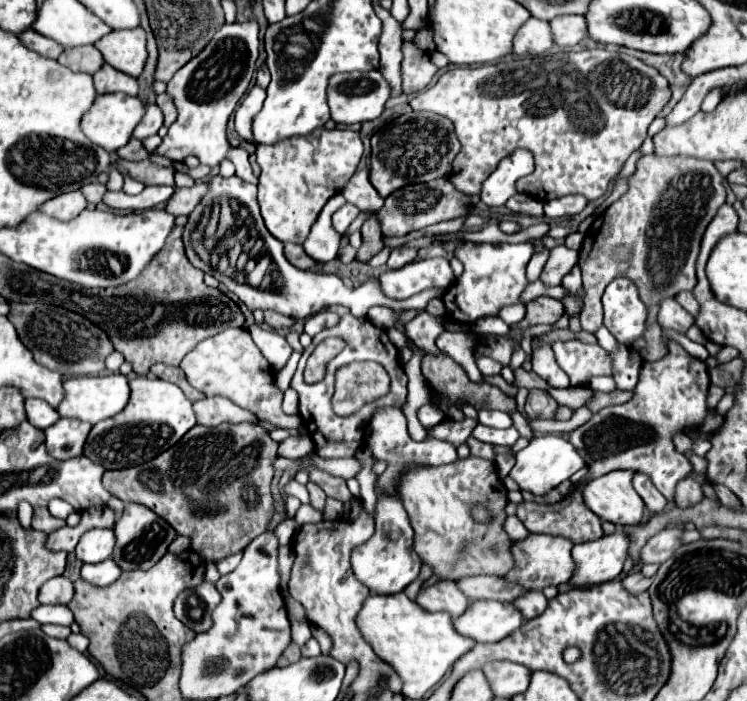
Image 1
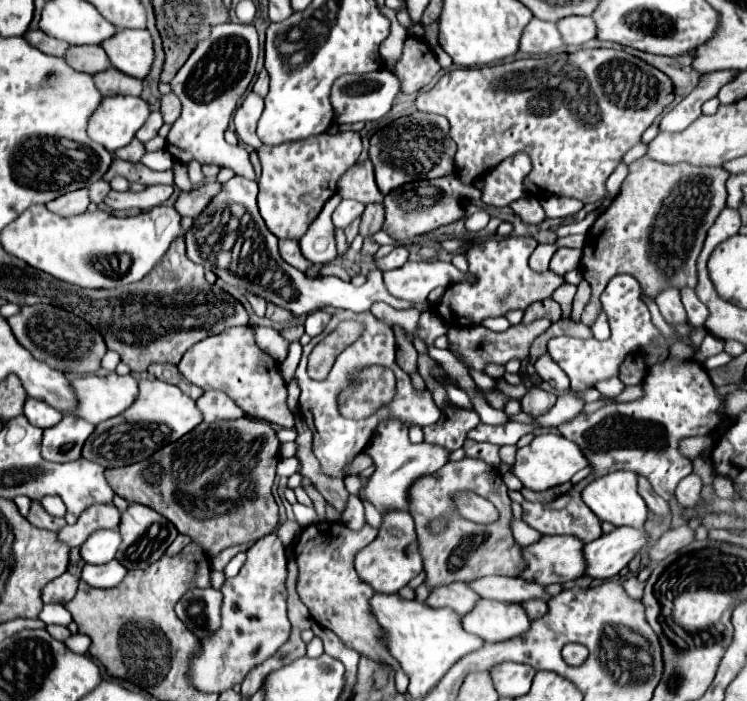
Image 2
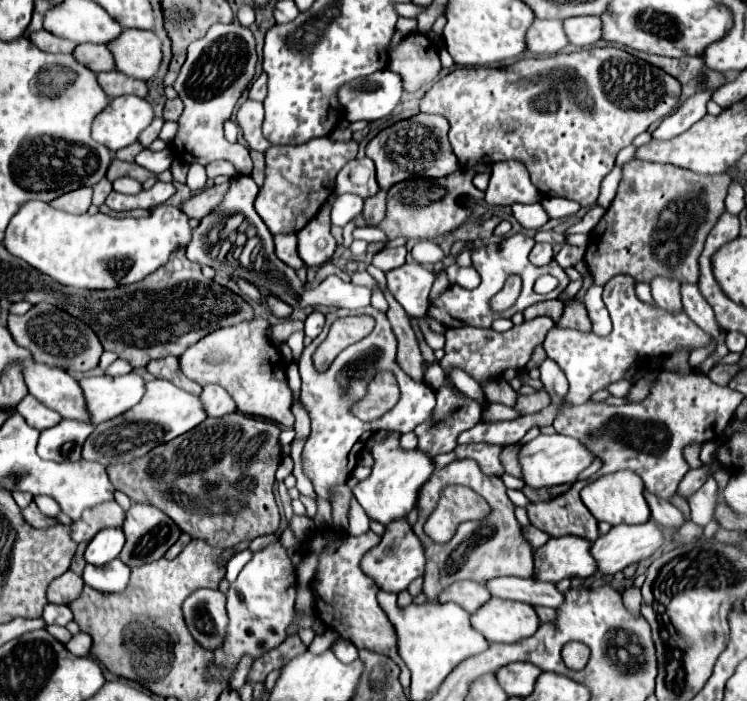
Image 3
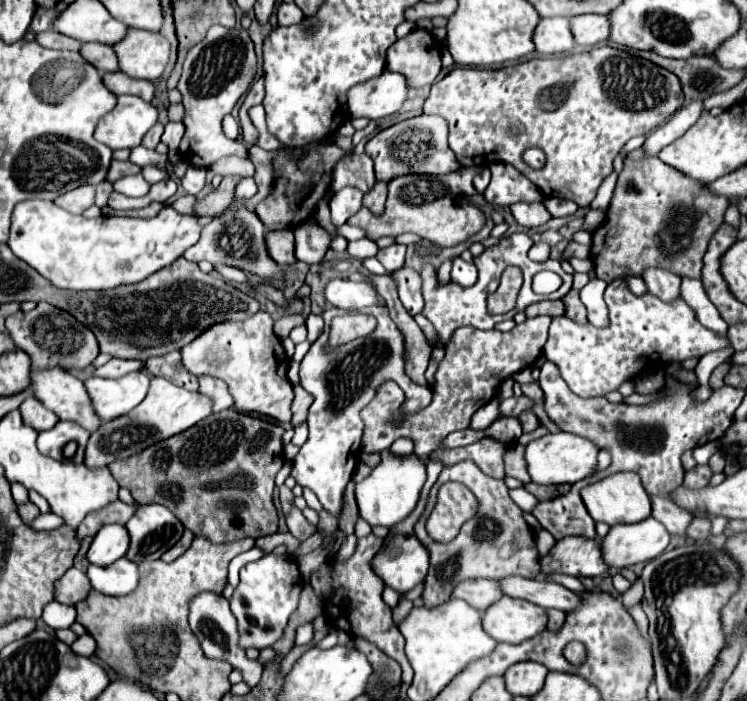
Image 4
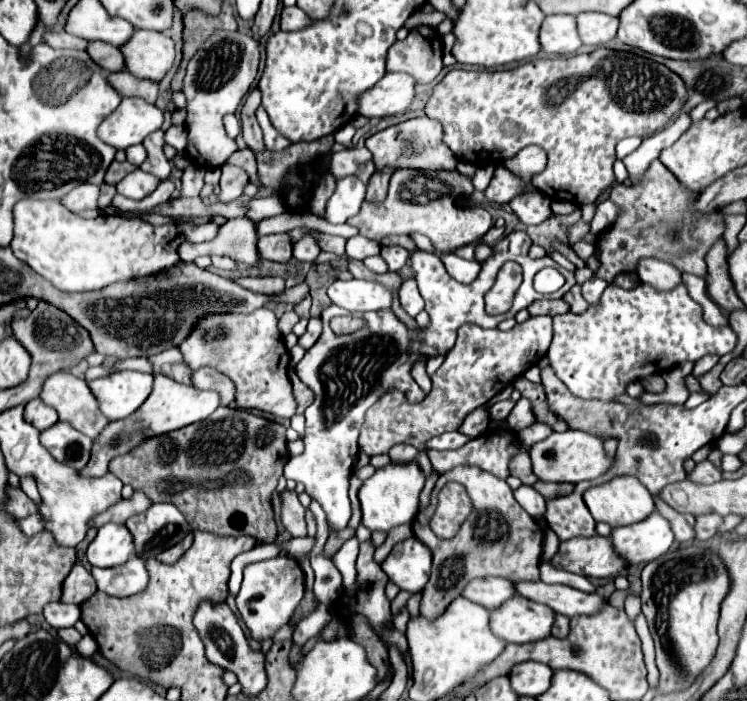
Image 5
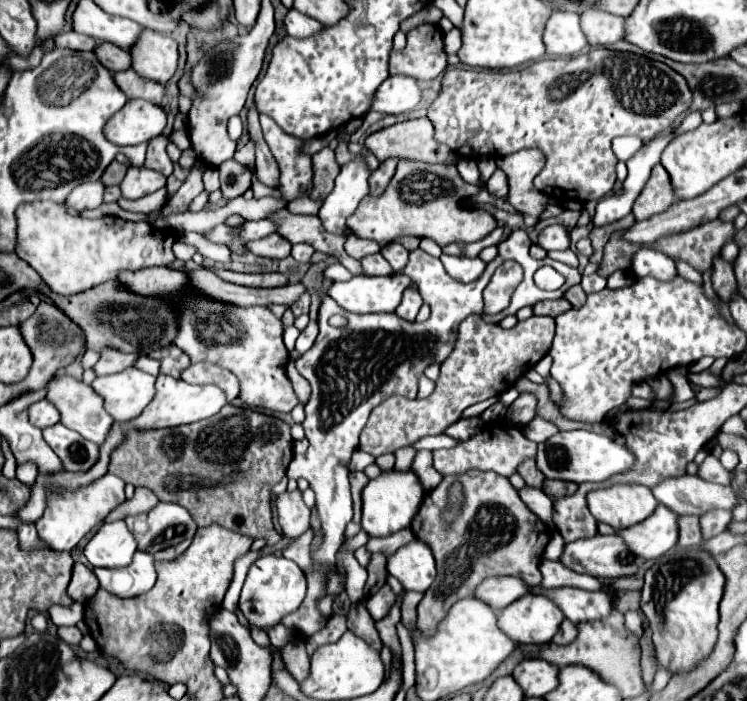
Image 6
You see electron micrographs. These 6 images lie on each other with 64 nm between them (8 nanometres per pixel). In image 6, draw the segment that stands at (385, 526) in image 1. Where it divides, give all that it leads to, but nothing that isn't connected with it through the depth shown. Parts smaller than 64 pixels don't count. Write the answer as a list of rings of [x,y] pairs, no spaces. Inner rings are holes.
[[[414,538],[388,556],[386,570],[390,576],[398,578],[404,590],[426,592],[430,588],[430,582],[434,580],[436,566],[432,550],[424,542],[418,542],[418,538]]]

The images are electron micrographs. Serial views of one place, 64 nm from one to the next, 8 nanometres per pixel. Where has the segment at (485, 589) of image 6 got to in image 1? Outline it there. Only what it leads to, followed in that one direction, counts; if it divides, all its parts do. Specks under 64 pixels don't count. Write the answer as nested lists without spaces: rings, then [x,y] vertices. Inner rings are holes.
[[[450,580],[426,586],[418,592],[416,602],[428,612],[448,612],[452,618],[464,614],[464,610],[470,606],[470,598],[466,598]]]

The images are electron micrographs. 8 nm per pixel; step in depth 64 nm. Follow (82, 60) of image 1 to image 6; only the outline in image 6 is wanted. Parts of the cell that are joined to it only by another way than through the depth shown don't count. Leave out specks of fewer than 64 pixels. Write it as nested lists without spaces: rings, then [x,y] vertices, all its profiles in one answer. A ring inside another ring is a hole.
[[[98,42],[94,48],[94,54],[102,62],[102,66],[106,66],[110,72],[128,70],[130,62],[132,62],[128,50],[122,50],[110,42]]]

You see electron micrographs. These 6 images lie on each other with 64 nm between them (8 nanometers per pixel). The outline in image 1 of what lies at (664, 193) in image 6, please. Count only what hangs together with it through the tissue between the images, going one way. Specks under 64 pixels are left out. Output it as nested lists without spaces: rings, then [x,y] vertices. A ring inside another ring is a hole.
[[[656,154],[638,160],[628,192],[592,222],[582,242],[578,260],[584,280],[584,310],[580,314],[582,330],[596,334],[602,326],[600,298],[604,288],[614,278],[628,278],[636,284],[638,296],[648,310],[646,330],[632,342],[632,348],[638,350],[646,362],[662,358],[666,354],[666,346],[662,342],[662,328],[656,324],[660,302],[676,296],[678,292],[690,292],[696,286],[694,262],[700,250],[700,240],[722,202],[726,202],[724,176],[712,162],[688,156],[662,158]],[[618,244],[626,244],[634,250],[630,262],[622,264],[614,260],[612,248]]]

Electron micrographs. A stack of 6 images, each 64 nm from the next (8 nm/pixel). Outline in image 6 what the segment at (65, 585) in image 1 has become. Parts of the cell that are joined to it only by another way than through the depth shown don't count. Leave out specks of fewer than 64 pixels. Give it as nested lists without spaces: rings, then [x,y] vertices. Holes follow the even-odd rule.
[[[82,562],[74,564],[72,570],[72,580],[68,584],[68,596],[74,602],[86,604],[98,590],[98,578],[94,578],[94,572],[90,568],[86,568]]]

